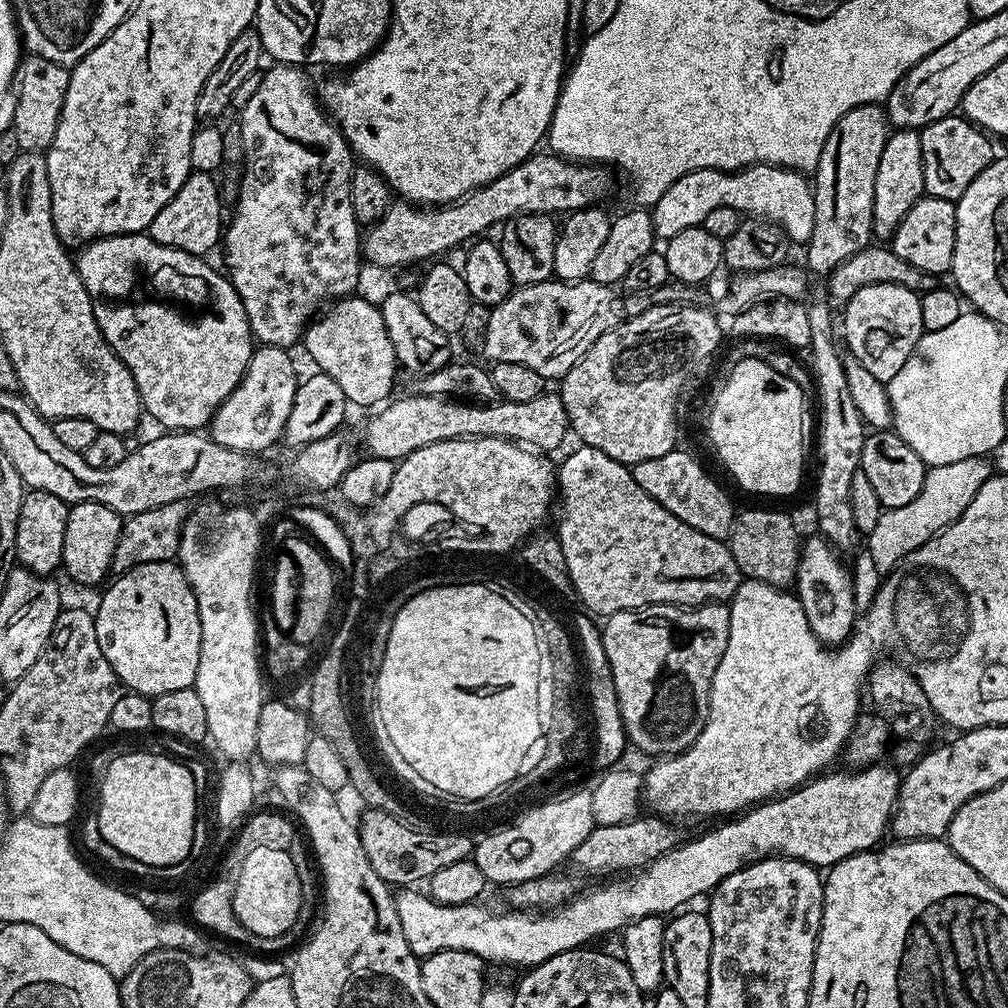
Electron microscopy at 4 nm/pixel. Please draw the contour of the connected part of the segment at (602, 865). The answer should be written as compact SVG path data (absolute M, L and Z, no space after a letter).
M644 814L639 818L633 818L622 822L621 824L602 824L592 829L592 832L586 838L586 842L582 842L582 846L578 846L572 851L570 860L571 863L576 863L584 872L616 872L612 874L626 874L630 868L639 870L653 864L659 856L664 856L681 843L682 836L675 828L671 819L655 814Z

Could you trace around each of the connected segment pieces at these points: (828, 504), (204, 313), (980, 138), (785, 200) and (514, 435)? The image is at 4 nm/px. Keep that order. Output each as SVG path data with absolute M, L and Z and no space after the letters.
M811 305L807 311L812 339L812 376L820 391L820 473L816 476L816 520L820 523L819 535L831 547L843 550L854 547L858 539L854 510L850 506L850 482L854 482L854 474L860 470L866 425L858 414L858 406L854 406L854 398L850 398L844 356L836 349L836 340L832 337L832 316L827 306Z
M129 234L127 236L106 236L99 240L93 240L83 245L84 253L75 257L76 271L79 272L86 290L90 294L90 302L94 310L94 318L98 322L100 332L104 340L112 347L117 358L130 370L134 382L138 386L140 402L145 413L148 412L161 424L164 430L204 430L212 423L212 415L220 409L222 402L240 385L241 378L248 368L248 363L254 351L254 337L251 328L248 327L248 319L244 313L244 307L240 301L240 295L236 293L236 287L227 275L215 272L207 263L207 259L192 256L177 248L167 248L158 242L154 242L147 234Z
M956 114L948 116L945 120L927 124L919 129L918 135L920 161L924 163L924 192L940 200L959 200L966 186L970 186L976 175L994 159L991 144L993 141L967 119Z
M753 164L731 174L714 168L698 168L677 178L662 194L662 198L651 205L653 233L659 239L661 236L661 241L667 242L682 230L703 225L710 210L725 207L768 222L779 222L787 232L789 241L811 241L816 227L818 201L809 181L807 184L804 180L807 179L795 170L777 168L770 164Z
M556 394L539 396L534 402L461 402L456 398L415 395L393 399L371 413L373 416L364 424L364 444L371 455L399 462L414 450L422 450L422 446L457 440L459 436L497 436L536 450L548 450L544 448L558 447L570 432L566 406Z

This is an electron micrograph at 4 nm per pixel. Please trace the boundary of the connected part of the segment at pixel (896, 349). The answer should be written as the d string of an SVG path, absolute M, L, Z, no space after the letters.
M897 284L866 286L848 299L843 308L847 351L856 356L866 370L881 378L892 376L895 369L902 367L925 333L920 296L911 288Z

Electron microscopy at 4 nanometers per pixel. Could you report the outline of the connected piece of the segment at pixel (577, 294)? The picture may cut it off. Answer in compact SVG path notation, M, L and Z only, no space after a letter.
M591 278L587 280L550 279L537 284L525 284L509 292L508 297L491 309L488 329L482 345L482 352L492 362L522 362L544 376L545 381L558 382L568 373L570 366L625 317L637 316L650 307L650 300L644 296L628 296L624 301L616 300L617 289L610 284L599 284Z

